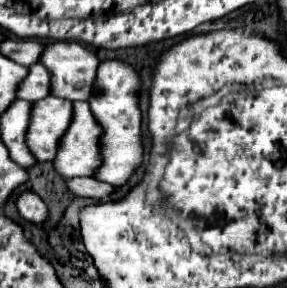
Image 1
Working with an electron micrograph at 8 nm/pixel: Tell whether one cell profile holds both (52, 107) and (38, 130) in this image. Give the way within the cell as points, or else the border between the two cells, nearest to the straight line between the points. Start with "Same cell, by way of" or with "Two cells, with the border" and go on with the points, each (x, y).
Same cell, by way of (41, 127)

